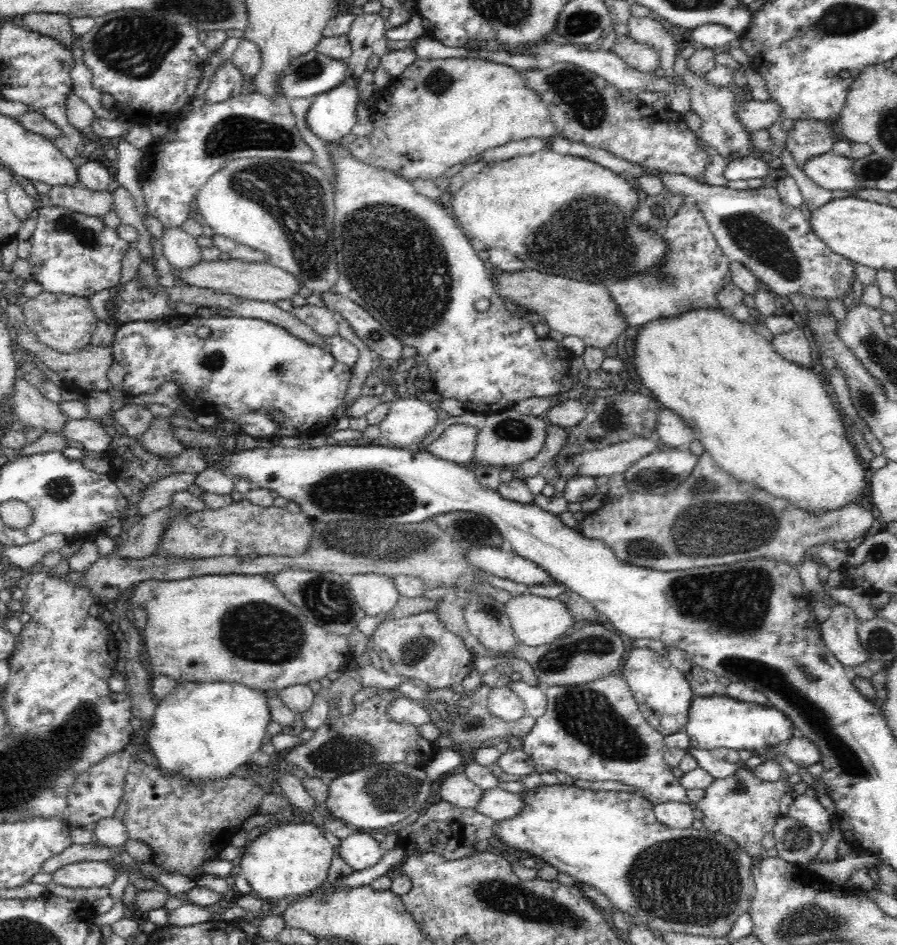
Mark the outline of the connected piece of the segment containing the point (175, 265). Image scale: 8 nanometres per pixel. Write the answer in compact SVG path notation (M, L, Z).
M179 228L178 231L174 231L174 229L172 231L165 230L161 245L164 249L164 256L170 262L173 271L193 267L198 262L204 262L197 240L183 228Z

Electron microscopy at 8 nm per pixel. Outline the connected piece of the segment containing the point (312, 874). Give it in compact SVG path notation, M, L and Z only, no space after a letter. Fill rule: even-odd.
M278 824L258 836L236 861L237 872L250 884L251 894L261 899L300 899L326 882L334 858L334 846L312 824Z

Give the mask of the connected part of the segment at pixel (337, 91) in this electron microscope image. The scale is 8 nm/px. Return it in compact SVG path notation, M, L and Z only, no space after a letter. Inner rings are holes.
M353 77L316 96L306 115L310 130L327 144L350 134L356 124L359 96L358 79Z

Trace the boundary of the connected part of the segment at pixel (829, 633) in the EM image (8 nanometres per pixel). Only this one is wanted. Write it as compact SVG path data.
M844 603L833 606L830 616L820 623L821 637L828 650L851 671L871 660L870 653L862 646L857 635L859 619L851 607Z

